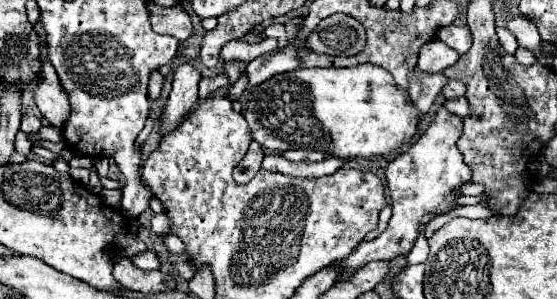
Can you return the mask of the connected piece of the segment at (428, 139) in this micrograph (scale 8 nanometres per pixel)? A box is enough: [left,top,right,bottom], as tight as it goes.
[337,109,471,277]

